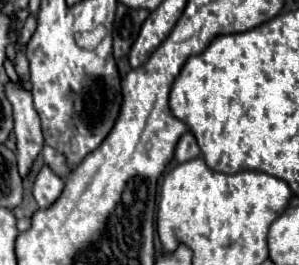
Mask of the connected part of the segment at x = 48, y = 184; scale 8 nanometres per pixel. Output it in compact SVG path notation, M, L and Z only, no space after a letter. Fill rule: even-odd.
M45 165L45 167L41 169L41 173L37 175L37 179L35 179L35 189L33 189L33 195L35 195L37 203L41 205L41 209L51 207L51 205L59 199L63 187L65 187L65 181L63 181L59 175L55 175L55 173Z

